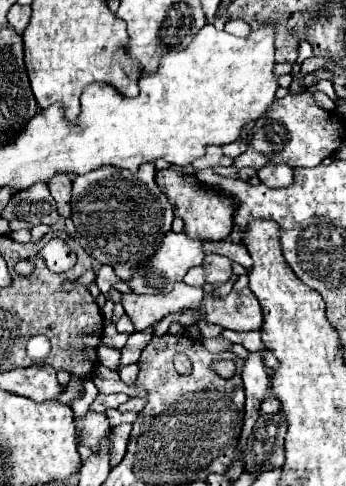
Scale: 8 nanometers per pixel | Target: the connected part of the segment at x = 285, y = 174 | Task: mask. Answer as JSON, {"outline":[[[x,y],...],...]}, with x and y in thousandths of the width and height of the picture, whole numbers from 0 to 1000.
{"outline":[[[757,342],[746,346],[746,366],[780,383],[780,387],[821,387],[821,383],[838,383],[844,379],[844,346],[838,342]]]}

